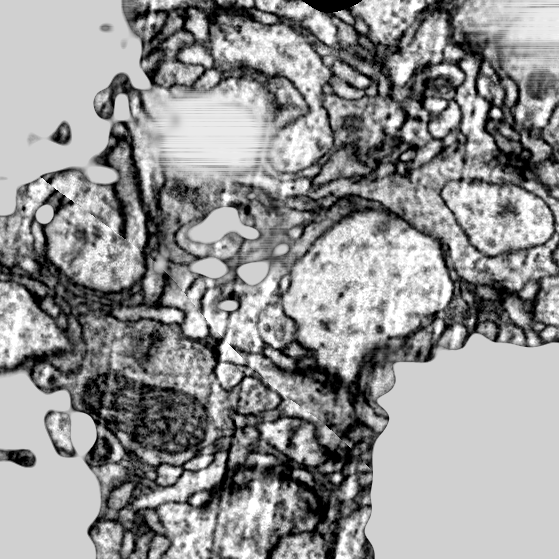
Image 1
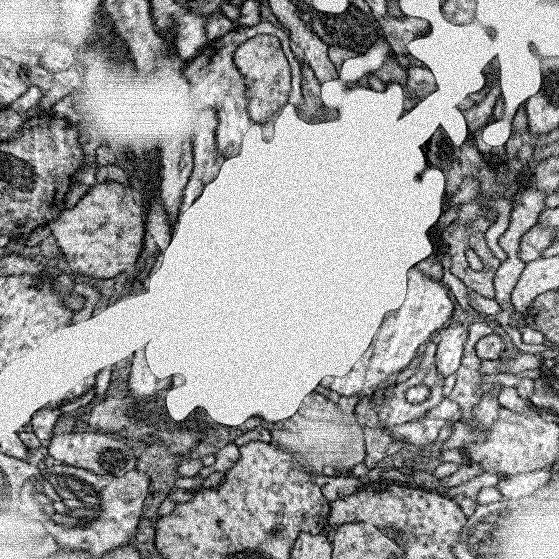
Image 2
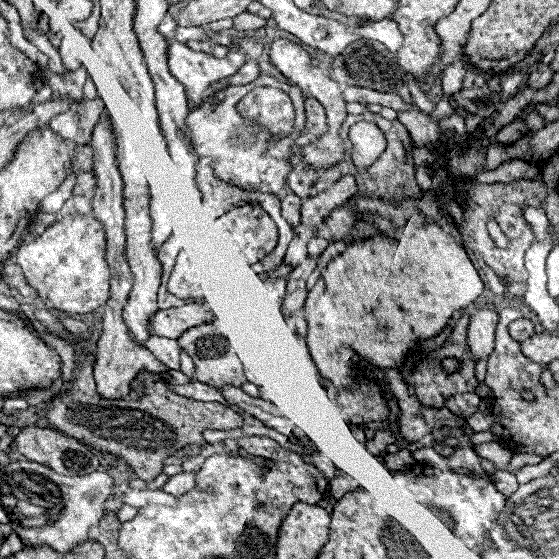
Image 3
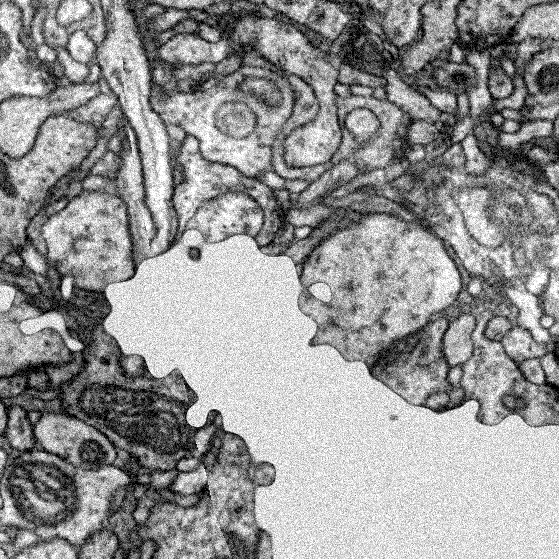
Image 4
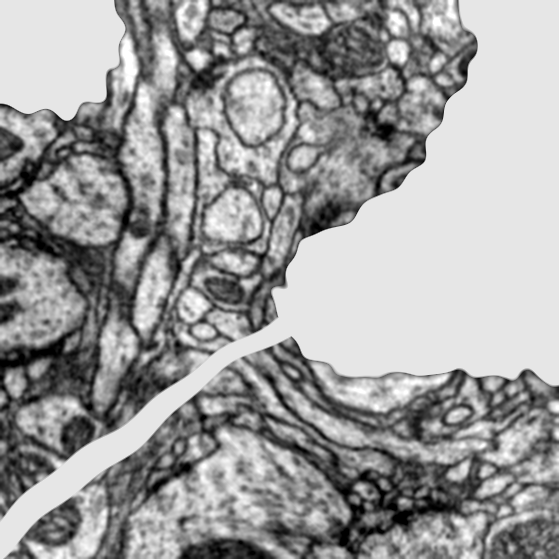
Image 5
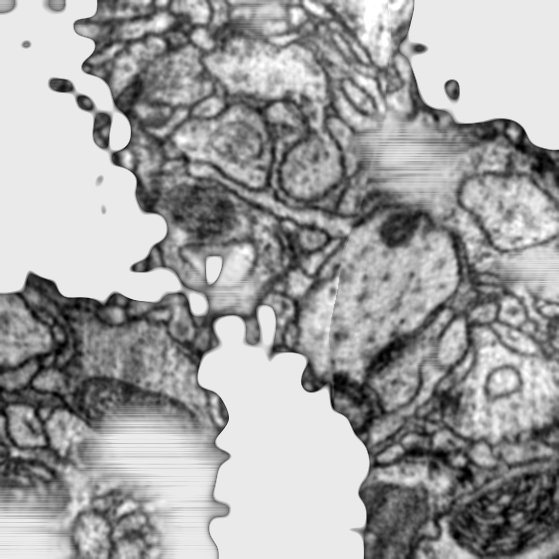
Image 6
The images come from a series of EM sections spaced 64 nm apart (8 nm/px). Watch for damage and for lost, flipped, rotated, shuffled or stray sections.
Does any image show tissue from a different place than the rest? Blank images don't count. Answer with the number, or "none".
none

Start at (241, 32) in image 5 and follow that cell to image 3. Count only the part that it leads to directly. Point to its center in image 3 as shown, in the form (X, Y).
(247, 74)

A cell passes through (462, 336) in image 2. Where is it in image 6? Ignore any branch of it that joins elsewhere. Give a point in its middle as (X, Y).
(453, 346)

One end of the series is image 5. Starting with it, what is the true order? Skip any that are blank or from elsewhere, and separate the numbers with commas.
5, 2, 3, 4, 1, 6

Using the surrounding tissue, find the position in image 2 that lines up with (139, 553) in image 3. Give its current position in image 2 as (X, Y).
(176, 551)

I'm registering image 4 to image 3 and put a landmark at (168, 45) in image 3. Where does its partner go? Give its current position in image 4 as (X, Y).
(163, 28)

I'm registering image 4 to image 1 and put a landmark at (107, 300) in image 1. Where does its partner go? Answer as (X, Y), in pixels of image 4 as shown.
(99, 303)

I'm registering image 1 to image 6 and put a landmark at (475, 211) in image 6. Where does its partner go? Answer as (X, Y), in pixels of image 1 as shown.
(461, 210)

